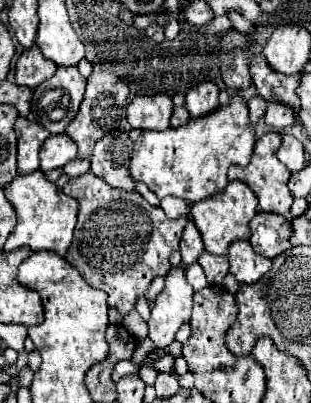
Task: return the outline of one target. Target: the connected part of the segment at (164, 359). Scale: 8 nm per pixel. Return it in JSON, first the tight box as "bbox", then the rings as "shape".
{"bbox":[142,354,174,372],"shape":[[[164,354],[164,356],[156,358],[156,360],[146,358],[146,360],[142,362],[142,366],[150,366],[150,368],[154,368],[156,372],[172,372],[172,364],[174,364],[174,358],[172,358],[170,354]]]}

